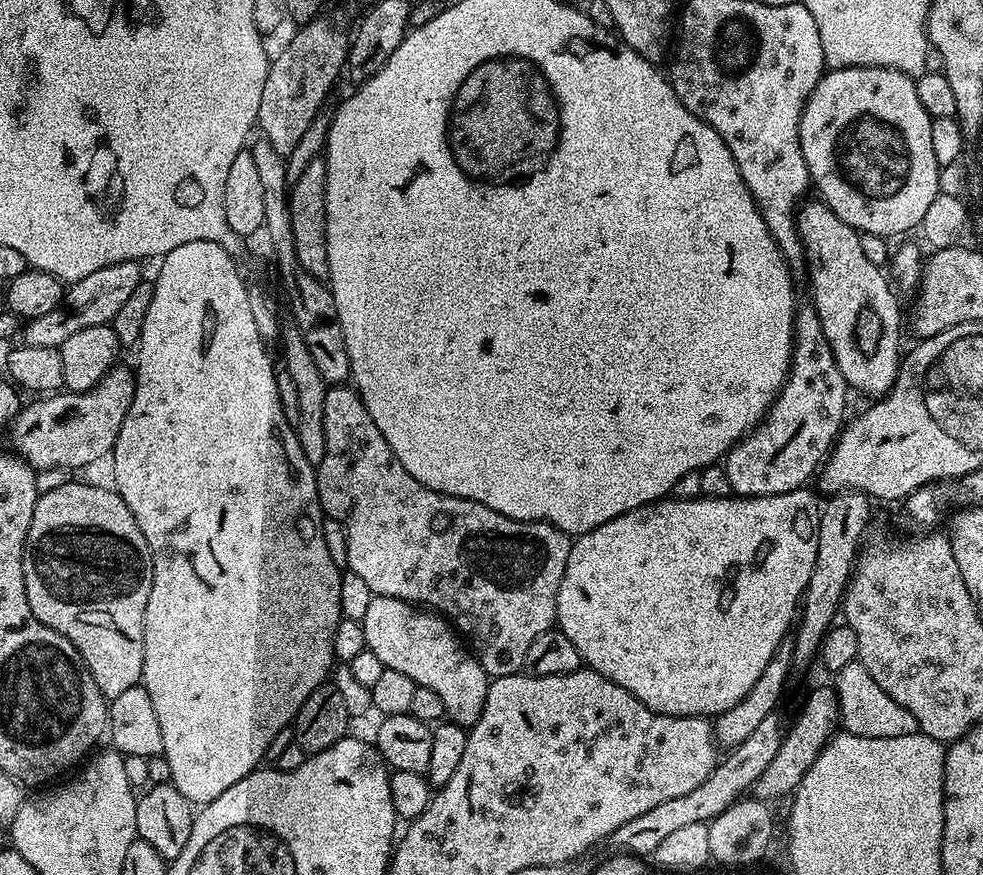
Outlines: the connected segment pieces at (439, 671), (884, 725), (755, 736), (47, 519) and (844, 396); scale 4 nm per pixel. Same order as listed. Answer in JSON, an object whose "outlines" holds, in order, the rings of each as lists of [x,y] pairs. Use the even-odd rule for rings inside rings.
{"outlines":[[[[373,596],[362,625],[365,649],[378,654],[378,662],[382,662],[384,668],[398,670],[417,685],[434,690],[442,700],[444,716],[451,723],[469,729],[478,722],[490,677],[443,615],[421,610],[406,600]]],[[[860,659],[842,666],[842,670],[834,673],[836,697],[840,700],[840,723],[843,731],[854,734],[858,738],[902,738],[902,734],[914,734],[920,731],[918,722],[910,710],[898,706],[874,678],[870,678],[870,670],[862,666]]],[[[779,711],[768,714],[760,725],[750,734],[749,738],[727,753],[728,756],[719,761],[716,769],[702,782],[702,786],[697,786],[695,790],[690,790],[690,794],[682,794],[682,798],[669,798],[668,801],[654,806],[654,810],[646,810],[646,814],[638,814],[638,818],[630,818],[626,826],[618,826],[610,838],[611,843],[616,843],[617,849],[634,856],[651,857],[658,850],[659,844],[672,832],[685,826],[695,824],[707,824],[722,810],[726,810],[733,802],[741,799],[747,792],[751,791],[762,776],[763,771],[770,766],[778,754],[778,748],[784,739],[786,722],[781,718]]],[[[60,484],[37,499],[24,543],[24,577],[26,598],[38,622],[58,630],[74,645],[98,690],[111,698],[141,683],[144,674],[144,611],[152,585],[152,555],[130,506],[119,492],[108,488]]],[[[812,306],[801,307],[796,314],[792,366],[788,369],[788,379],[781,386],[768,415],[743,440],[736,441],[728,455],[723,457],[726,478],[730,478],[733,493],[737,496],[773,496],[805,487],[809,483],[808,479],[817,475],[842,431],[846,420],[844,407],[848,404],[848,395],[849,386],[844,381],[842,370],[838,370],[838,362],[834,362],[834,354],[826,342],[826,334],[822,330],[822,322],[816,309]]]]}

